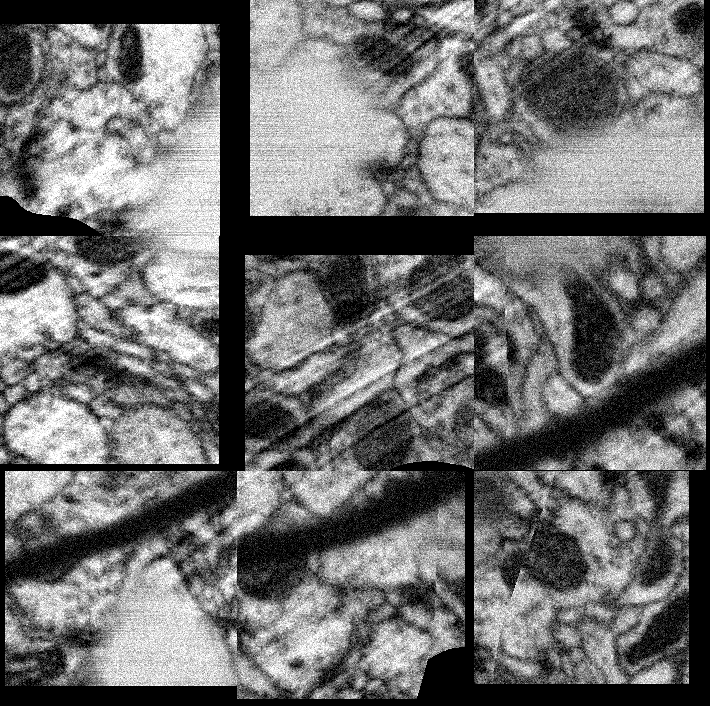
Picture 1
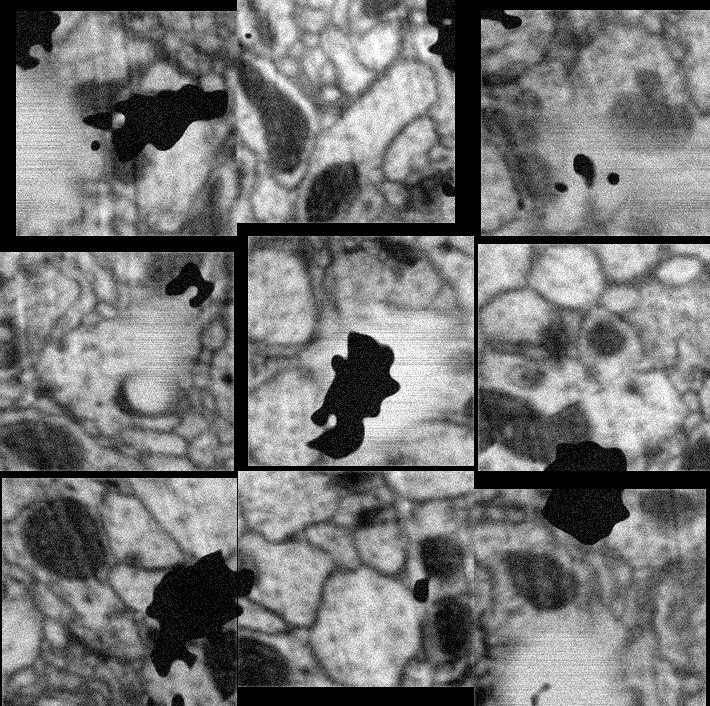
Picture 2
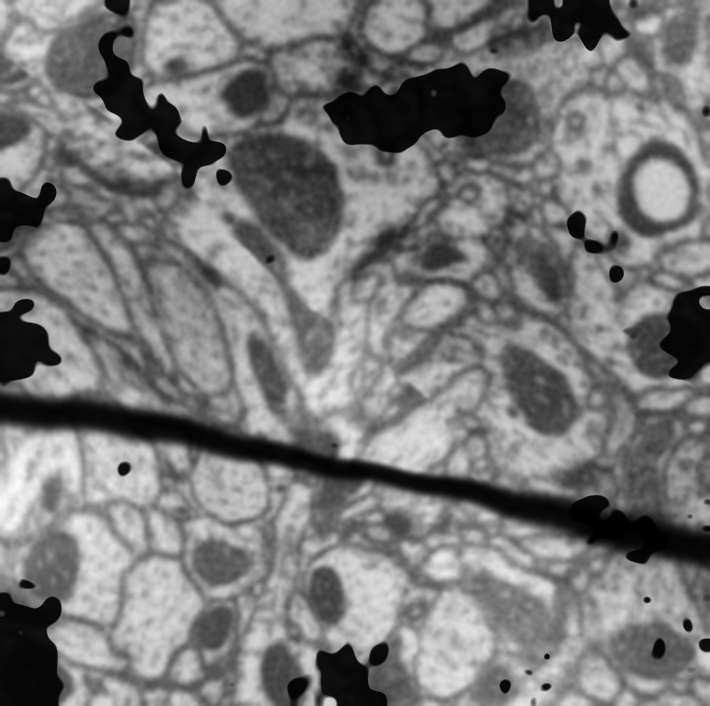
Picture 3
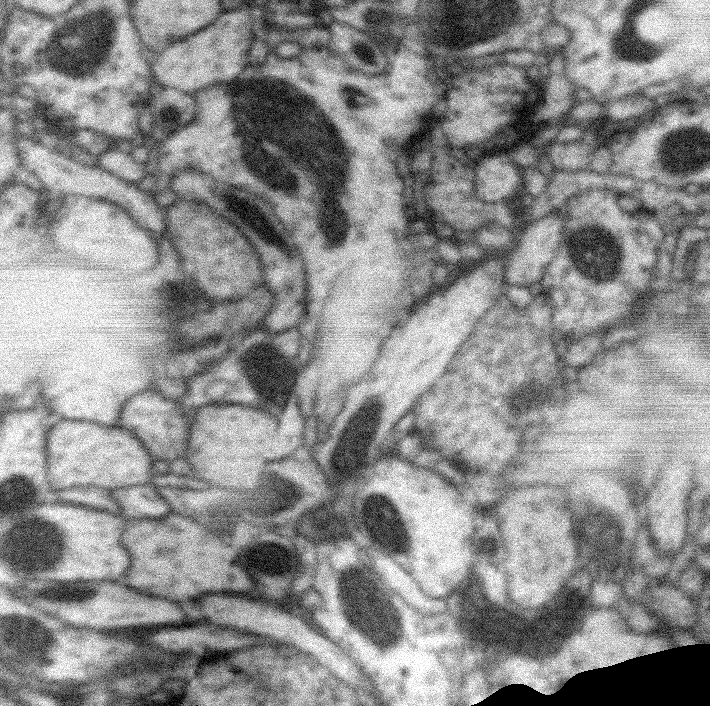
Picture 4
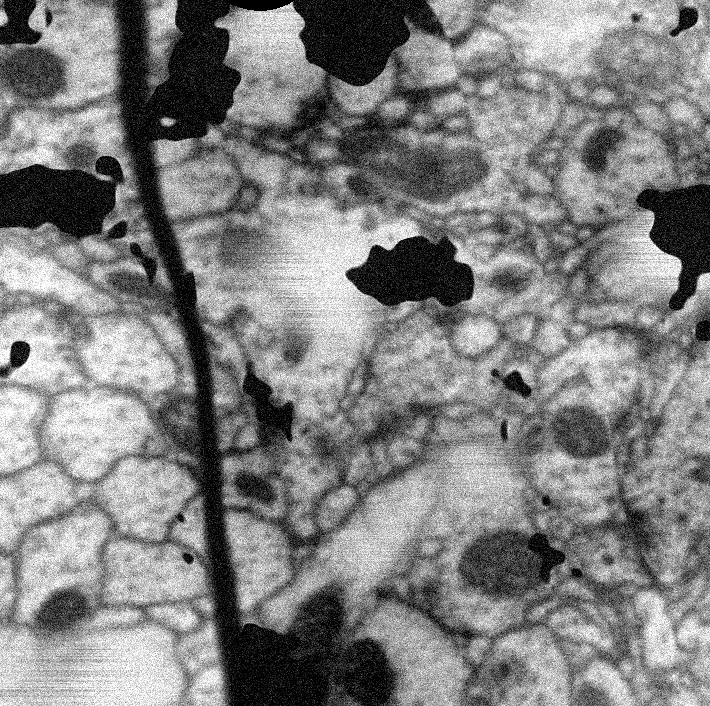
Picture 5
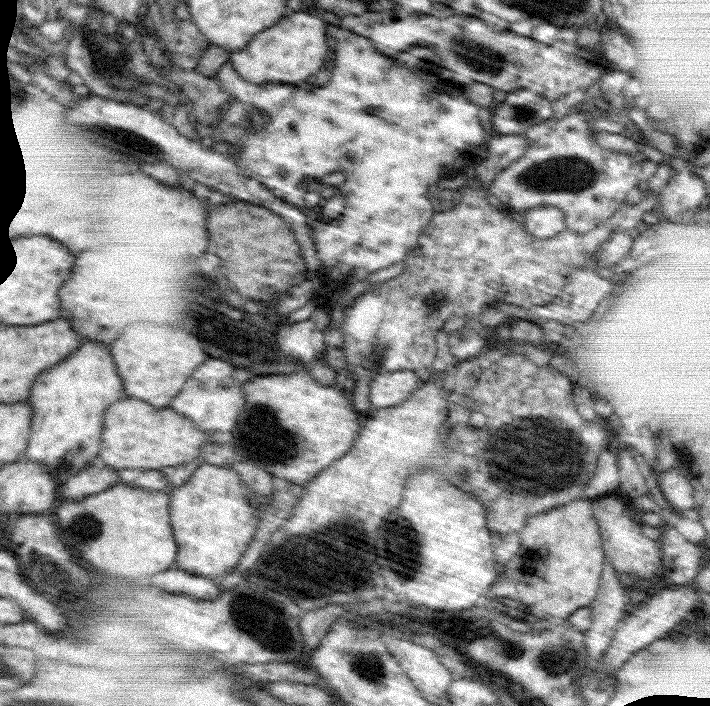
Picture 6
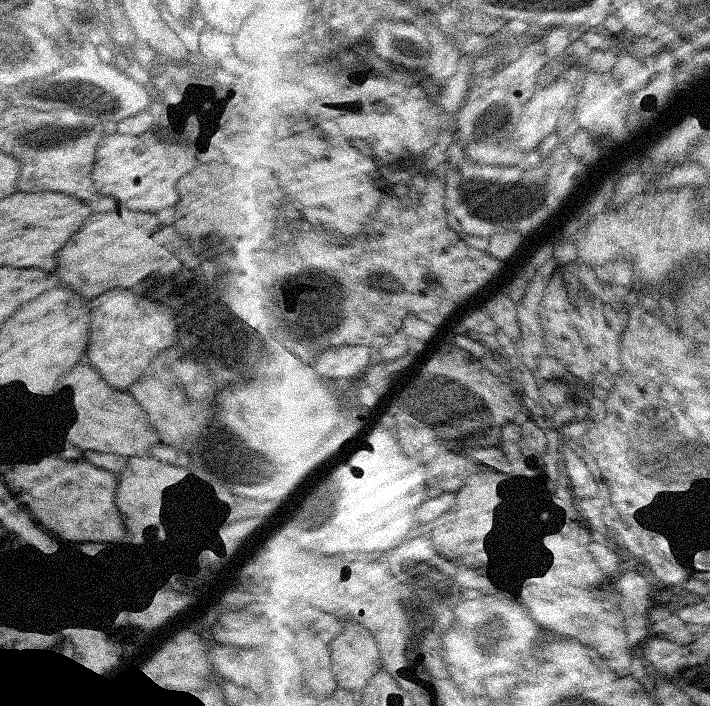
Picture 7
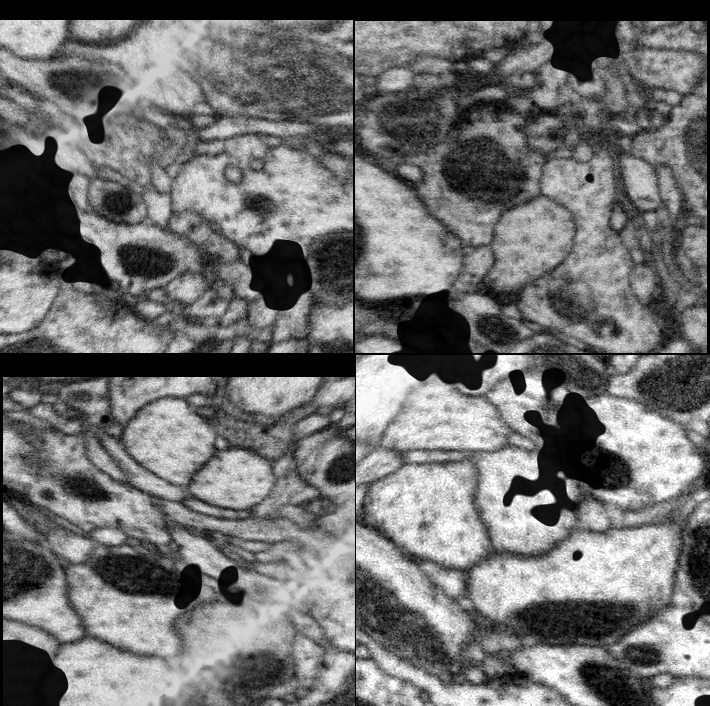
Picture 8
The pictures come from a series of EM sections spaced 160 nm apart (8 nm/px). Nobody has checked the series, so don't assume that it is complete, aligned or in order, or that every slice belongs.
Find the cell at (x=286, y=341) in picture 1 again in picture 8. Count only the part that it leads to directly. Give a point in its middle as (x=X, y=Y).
(x=530, y=241)

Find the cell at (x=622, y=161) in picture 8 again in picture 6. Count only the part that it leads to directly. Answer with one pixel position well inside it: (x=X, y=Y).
(x=675, y=487)

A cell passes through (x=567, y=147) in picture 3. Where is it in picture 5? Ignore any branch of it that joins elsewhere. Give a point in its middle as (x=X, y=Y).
(x=612, y=167)

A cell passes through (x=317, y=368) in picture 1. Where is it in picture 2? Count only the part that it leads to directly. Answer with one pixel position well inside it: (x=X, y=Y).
(x=635, y=110)

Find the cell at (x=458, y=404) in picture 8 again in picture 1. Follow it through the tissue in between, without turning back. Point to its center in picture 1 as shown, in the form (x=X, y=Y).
(x=337, y=204)

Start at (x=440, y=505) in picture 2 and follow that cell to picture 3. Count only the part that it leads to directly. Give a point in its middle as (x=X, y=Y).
(x=224, y=560)

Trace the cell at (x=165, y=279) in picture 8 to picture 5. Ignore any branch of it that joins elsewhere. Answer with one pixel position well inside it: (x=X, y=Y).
(x=490, y=272)

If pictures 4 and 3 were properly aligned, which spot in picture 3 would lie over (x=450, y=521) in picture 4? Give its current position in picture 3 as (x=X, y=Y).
(x=384, y=595)

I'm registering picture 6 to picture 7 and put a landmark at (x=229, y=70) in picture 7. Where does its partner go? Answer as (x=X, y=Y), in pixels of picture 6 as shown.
(x=249, y=90)

